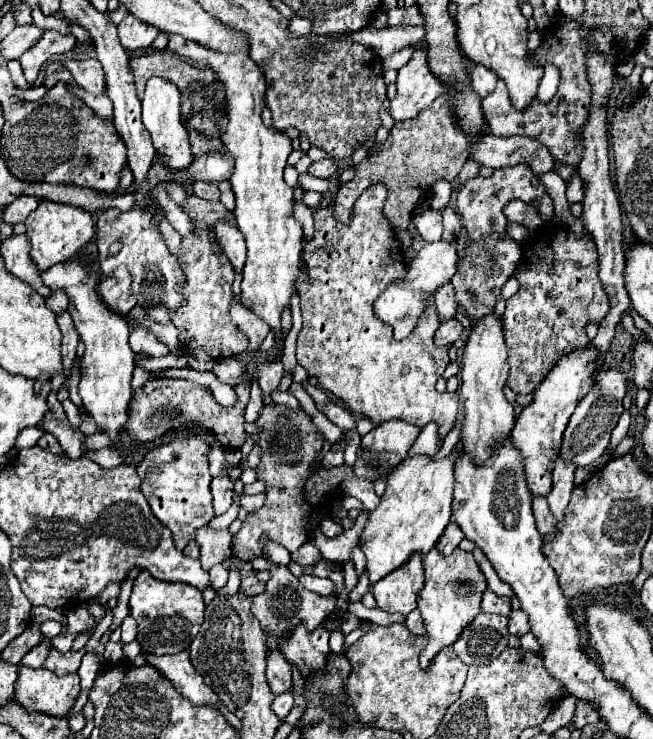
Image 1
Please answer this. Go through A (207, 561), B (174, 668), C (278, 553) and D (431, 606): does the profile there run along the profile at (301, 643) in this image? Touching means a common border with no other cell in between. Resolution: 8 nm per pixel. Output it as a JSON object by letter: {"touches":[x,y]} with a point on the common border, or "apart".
{"A":"apart","B":"apart","C":"apart","D":"apart"}

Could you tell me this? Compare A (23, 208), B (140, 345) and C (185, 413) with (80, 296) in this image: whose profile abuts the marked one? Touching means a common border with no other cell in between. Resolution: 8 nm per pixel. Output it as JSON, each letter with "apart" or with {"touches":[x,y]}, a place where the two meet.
{"A":"apart","B":{"touches":[128,341]},"C":{"touches":[128,410]}}

